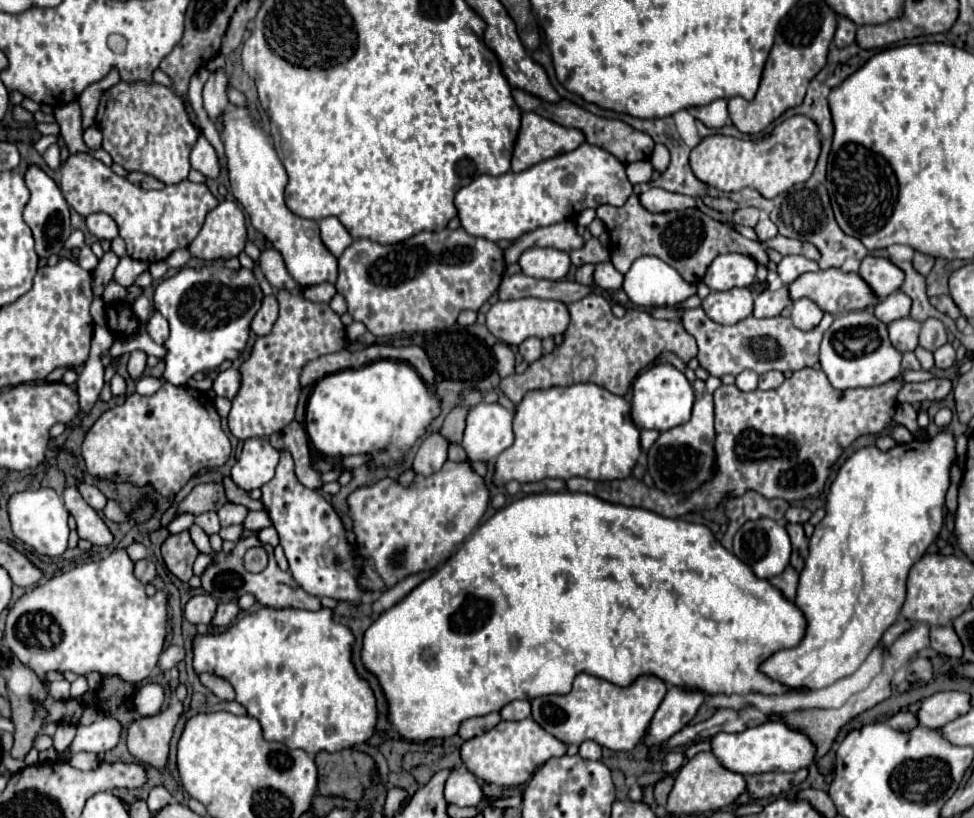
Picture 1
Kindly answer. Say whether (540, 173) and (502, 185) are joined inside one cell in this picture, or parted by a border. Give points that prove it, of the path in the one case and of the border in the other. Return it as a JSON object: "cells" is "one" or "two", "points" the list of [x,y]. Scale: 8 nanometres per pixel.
{"cells":"one","points":[[534,174],[511,200]]}

